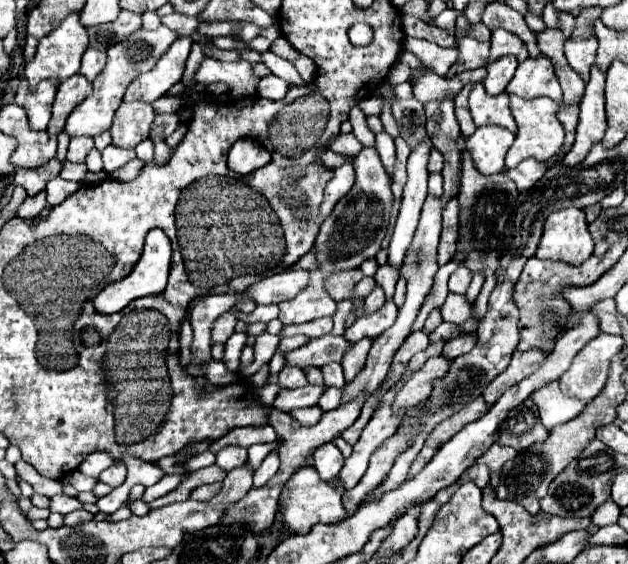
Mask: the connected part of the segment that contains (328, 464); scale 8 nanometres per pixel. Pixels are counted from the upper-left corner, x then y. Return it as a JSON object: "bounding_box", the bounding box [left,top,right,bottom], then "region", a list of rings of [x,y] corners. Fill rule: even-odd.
{"bounding_box":[314,443,344,481],"region":[[[334,443],[322,445],[322,449],[314,451],[314,467],[320,473],[322,481],[334,479],[340,473],[342,465],[344,465],[344,457]]]}

